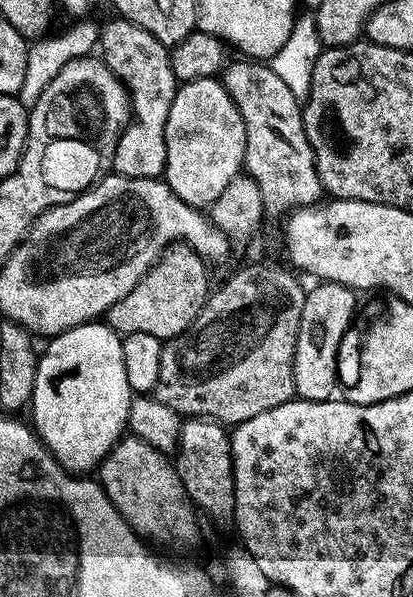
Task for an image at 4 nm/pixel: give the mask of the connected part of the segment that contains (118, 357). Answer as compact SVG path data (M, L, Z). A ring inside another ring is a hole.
M95 321L92 323L81 323L72 329L62 331L59 335L53 336L49 340L50 343L45 348L41 348L38 357L38 368L36 369L36 389L30 398L30 405L28 408L29 414L34 414L32 418L32 426L41 439L42 444L53 453L58 464L71 473L90 473L93 472L104 461L104 457L111 451L118 440L127 434L128 424L130 421L130 400L132 392L128 385L128 373L124 370L124 349L122 348L123 336L111 329L111 327L104 321Z

